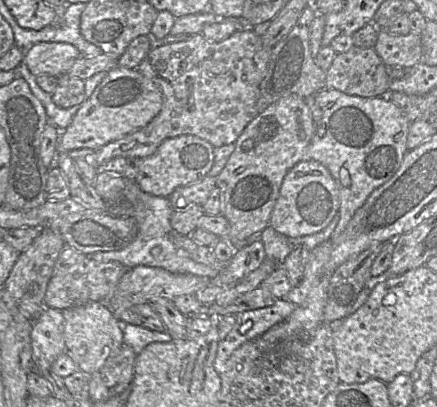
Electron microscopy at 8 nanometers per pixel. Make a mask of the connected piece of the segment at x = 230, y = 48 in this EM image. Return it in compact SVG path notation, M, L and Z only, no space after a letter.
M251 28L237 31L220 42L210 42L202 34L195 34L188 40L151 49L135 69L160 87L163 93L162 108L143 128L94 150L99 170L107 161L116 157L148 157L164 140L180 135L199 137L214 148L235 143L247 125L259 114L259 86L267 73L271 50Z

